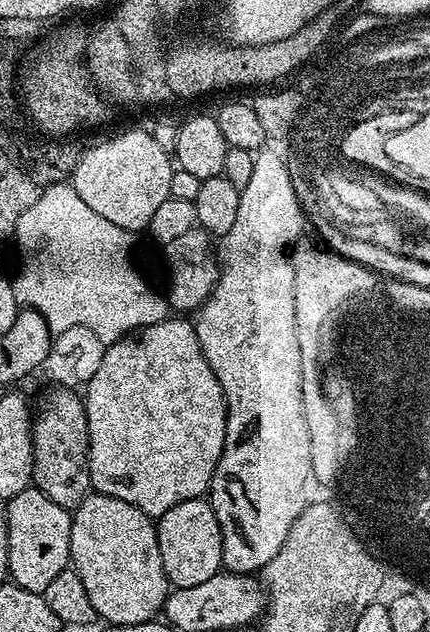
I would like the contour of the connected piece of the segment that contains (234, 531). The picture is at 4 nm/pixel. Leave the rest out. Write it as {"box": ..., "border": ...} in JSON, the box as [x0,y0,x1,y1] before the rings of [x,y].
{"box":[194,149,312,575],"border":[[[261,149],[255,155],[254,173],[250,176],[250,184],[240,192],[238,200],[238,217],[234,219],[234,225],[230,232],[226,232],[218,242],[218,277],[212,293],[208,295],[203,306],[200,307],[194,318],[198,344],[214,372],[214,376],[220,382],[224,393],[224,399],[228,401],[228,423],[226,424],[226,440],[222,448],[222,456],[214,468],[212,482],[208,486],[207,497],[214,508],[214,516],[218,516],[218,524],[222,528],[222,560],[223,569],[229,574],[255,575],[263,571],[274,556],[278,556],[278,548],[286,544],[286,536],[290,536],[290,528],[294,520],[306,505],[308,494],[308,482],[312,478],[312,461],[310,460],[310,432],[306,428],[306,416],[302,404],[302,352],[298,344],[298,324],[294,312],[294,272],[289,258],[290,247],[301,237],[300,229],[306,225],[306,215],[301,209],[298,196],[295,194],[294,184],[288,183],[280,159],[272,155],[268,149]]]}

